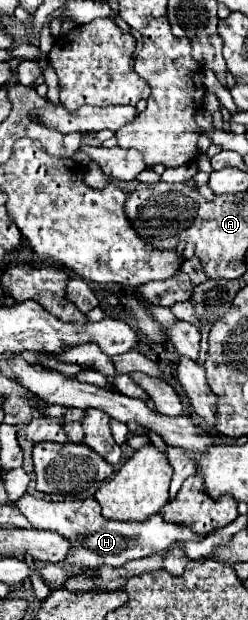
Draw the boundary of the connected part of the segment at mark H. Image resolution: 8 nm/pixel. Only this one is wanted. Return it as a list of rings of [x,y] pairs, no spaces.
[[[30,494],[22,496],[16,504],[18,510],[30,520],[30,524],[38,530],[50,530],[66,536],[72,540],[72,554],[66,558],[66,564],[74,568],[82,566],[124,566],[130,560],[152,556],[158,552],[164,552],[176,542],[198,542],[200,538],[208,534],[198,534],[186,526],[170,524],[166,522],[160,514],[154,514],[152,518],[146,518],[144,522],[116,522],[116,520],[106,520],[100,512],[100,506],[94,498],[86,498],[82,502],[48,502],[40,498],[32,498]]]

